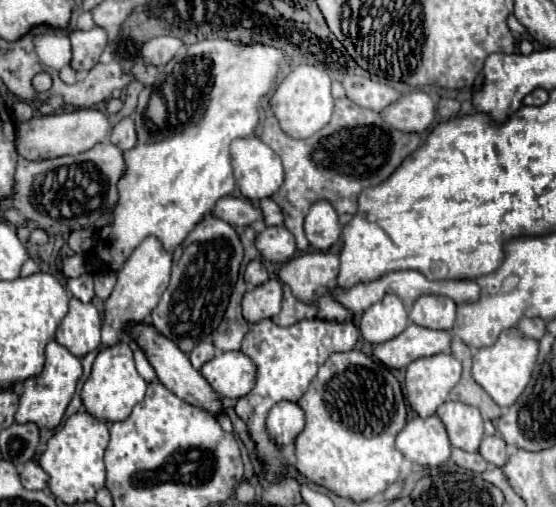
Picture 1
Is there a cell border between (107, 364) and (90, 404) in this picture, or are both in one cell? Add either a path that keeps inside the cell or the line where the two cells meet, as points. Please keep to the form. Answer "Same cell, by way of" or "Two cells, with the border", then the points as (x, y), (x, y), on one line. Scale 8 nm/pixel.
Same cell, by way of (97, 381), (90, 400)

